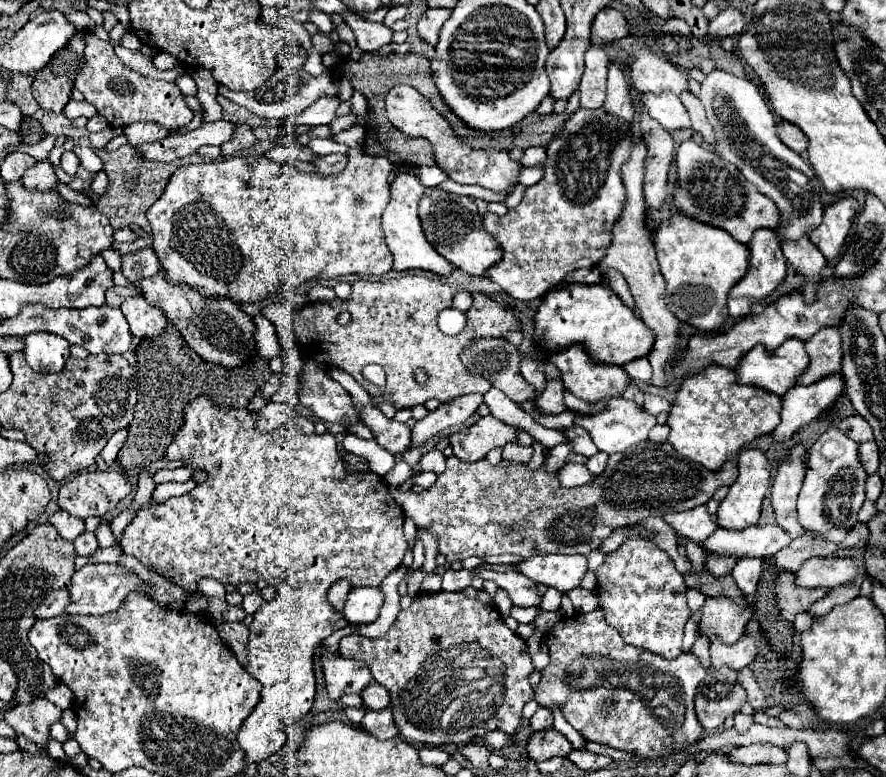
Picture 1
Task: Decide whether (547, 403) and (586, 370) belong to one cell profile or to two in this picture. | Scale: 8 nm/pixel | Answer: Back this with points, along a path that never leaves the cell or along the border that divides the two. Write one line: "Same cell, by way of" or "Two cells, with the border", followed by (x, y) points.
Two cells, with the border (546, 358), (549, 362), (551, 362), (551, 364), (554, 364), (555, 366), (557, 366), (559, 370), (561, 370), (563, 384), (566, 389)

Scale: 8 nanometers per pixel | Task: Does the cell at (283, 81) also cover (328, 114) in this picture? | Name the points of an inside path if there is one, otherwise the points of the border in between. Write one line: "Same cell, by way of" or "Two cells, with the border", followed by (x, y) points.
Two cells, with the border (294, 118), (295, 116), (298, 116), (301, 112), (303, 112), (305, 108), (311, 107), (319, 98), (321, 98), (321, 96), (337, 97)

